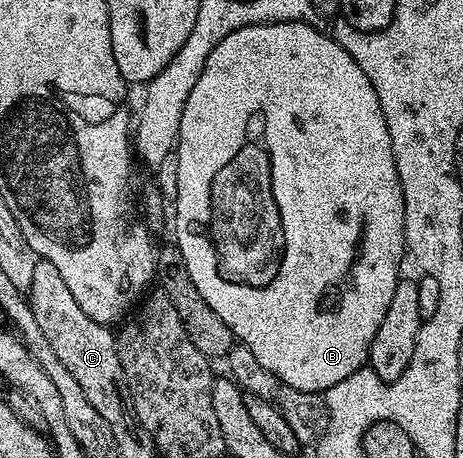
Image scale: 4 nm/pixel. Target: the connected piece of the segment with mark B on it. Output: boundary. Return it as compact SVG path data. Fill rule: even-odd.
M294 20L239 28L239 32L231 32L231 36L219 40L211 56L207 56L207 64L203 64L203 72L199 72L199 80L195 88L191 88L191 96L187 96L183 120L179 124L175 151L179 164L175 245L179 252L183 252L183 260L187 260L191 280L219 280L221 277L221 282L195 282L195 288L199 288L203 300L219 312L219 320L231 328L234 339L240 345L251 348L259 364L276 376L280 385L320 395L339 384L339 380L347 380L351 372L362 369L368 363L371 340L375 340L375 332L379 332L379 324L383 324L383 316L391 304L391 296L399 281L397 273L401 270L401 257L407 254L407 243L405 197L379 96L375 96L375 88L371 88L371 80L367 80L367 72L355 64L353 57L337 43L336 37L329 35L328 38L323 31L309 24L305 20ZM271 138L283 138L285 144L285 214L281 214L281 202L277 202L277 186L281 186L281 182L273 182ZM281 256L286 256L285 274L283 280L278 280L277 274L281 274L281 270L275 268L277 264L283 264Z

